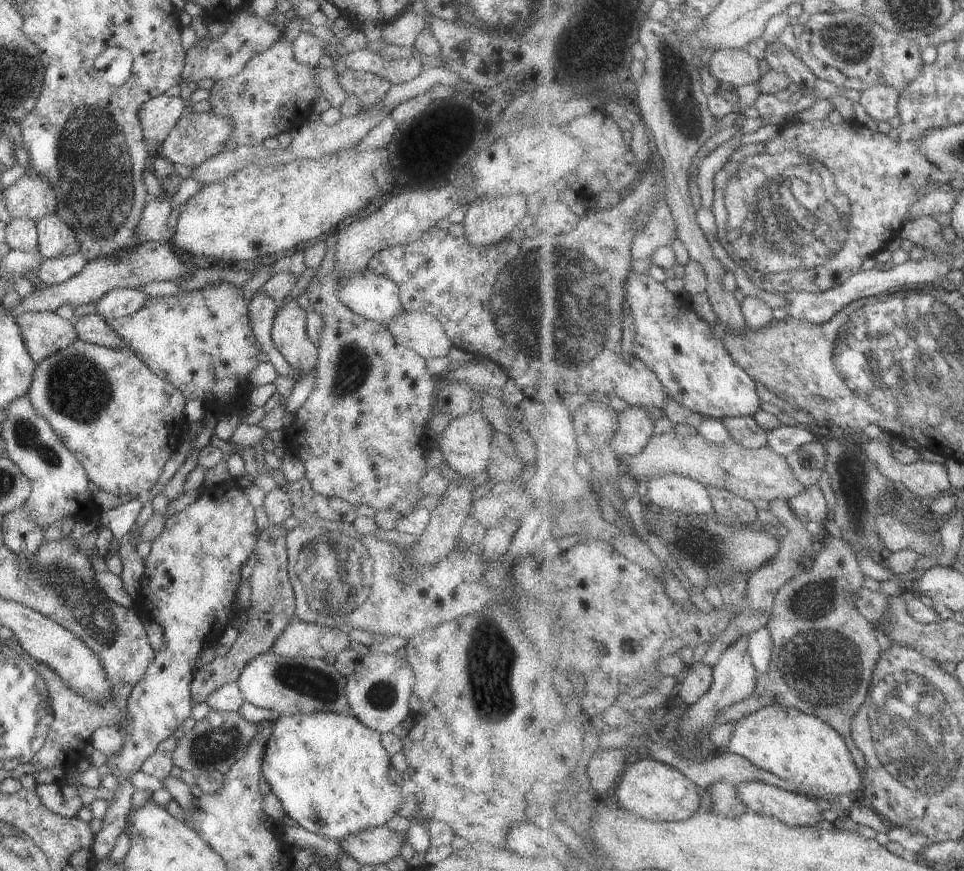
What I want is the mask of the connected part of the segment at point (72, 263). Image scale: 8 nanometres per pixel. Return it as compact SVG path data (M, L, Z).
M82 251L46 259L37 270L37 275L45 285L59 285L78 274L86 263L87 258Z

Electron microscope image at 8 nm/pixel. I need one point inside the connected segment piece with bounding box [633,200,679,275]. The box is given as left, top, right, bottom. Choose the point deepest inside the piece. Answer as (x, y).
(662, 230)

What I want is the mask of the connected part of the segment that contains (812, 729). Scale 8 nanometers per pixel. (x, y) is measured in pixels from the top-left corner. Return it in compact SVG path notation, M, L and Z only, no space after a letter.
M781 704L764 706L737 721L733 727L734 736L730 752L745 756L761 769L773 772L801 787L822 789L835 797L841 794L854 799L856 790L860 790L860 786L864 784L865 779L862 780L864 772L857 765L846 739L830 723L806 714L796 707Z

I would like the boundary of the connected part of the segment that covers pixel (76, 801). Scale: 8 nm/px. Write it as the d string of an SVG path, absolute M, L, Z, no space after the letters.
M59 781L39 784L35 791L48 810L63 817L70 816L74 810L84 806L76 787Z

